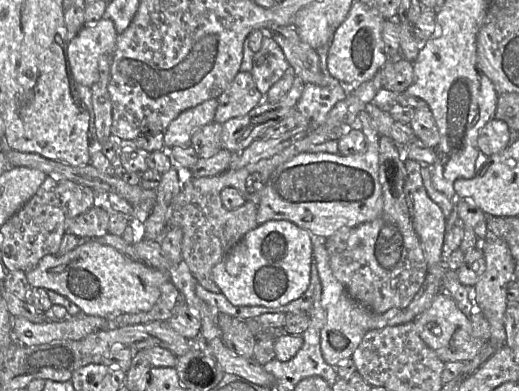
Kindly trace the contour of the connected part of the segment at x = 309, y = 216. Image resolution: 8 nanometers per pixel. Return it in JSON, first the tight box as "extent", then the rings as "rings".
{"extent":[256,111,383,238],"rings":[[[362,111],[358,114],[357,119],[361,122],[362,127],[361,131],[364,134],[366,138],[366,148],[365,151],[362,153],[354,154],[354,155],[340,155],[338,154],[332,154],[328,152],[318,152],[318,153],[307,153],[303,152],[289,161],[279,165],[274,172],[271,174],[269,179],[267,180],[265,187],[261,194],[261,199],[259,204],[257,205],[257,217],[256,221],[257,223],[263,224],[270,220],[288,220],[293,222],[295,225],[302,229],[306,229],[310,232],[311,236],[317,236],[317,237],[323,237],[328,238],[331,236],[334,232],[336,232],[338,229],[342,227],[354,227],[361,223],[366,223],[373,221],[376,217],[379,216],[383,209],[383,192],[382,187],[379,182],[379,133],[377,130],[373,127],[371,118],[367,111]]]}

